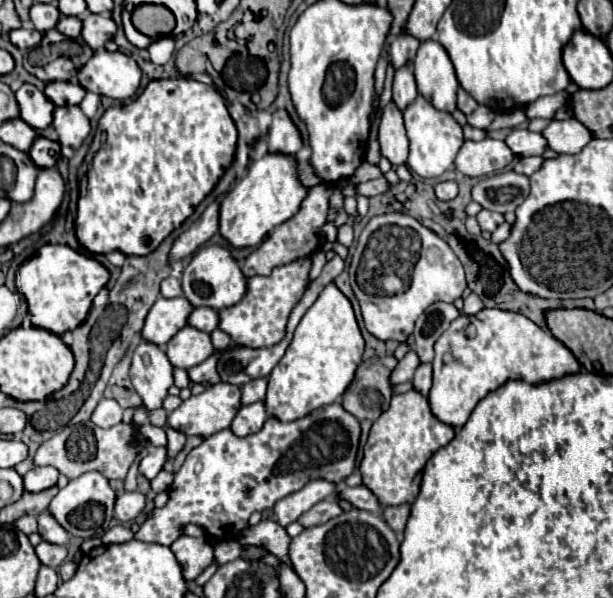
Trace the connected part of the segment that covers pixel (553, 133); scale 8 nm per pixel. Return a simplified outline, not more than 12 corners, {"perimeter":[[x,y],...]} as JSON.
{"perimeter":[[553,119],[541,135],[555,153],[579,153],[591,131],[577,119]]}

